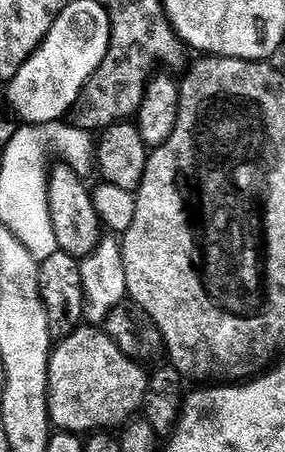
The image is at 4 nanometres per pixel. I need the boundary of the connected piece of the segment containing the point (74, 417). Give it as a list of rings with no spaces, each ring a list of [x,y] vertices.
[[[78,326],[53,345],[48,366],[48,410],[57,431],[89,434],[125,425],[146,403],[146,372],[101,327]]]

